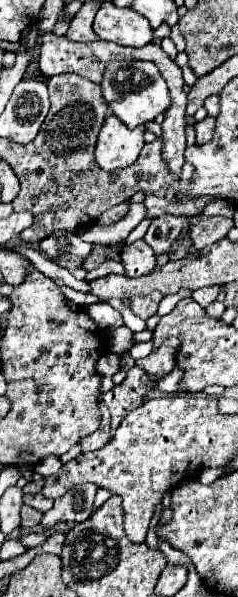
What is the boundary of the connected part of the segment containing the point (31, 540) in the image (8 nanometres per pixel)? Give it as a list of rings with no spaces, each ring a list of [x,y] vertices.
[[[20,534],[16,540],[22,542],[26,548],[34,548],[38,544],[42,544],[46,538],[46,534]]]

